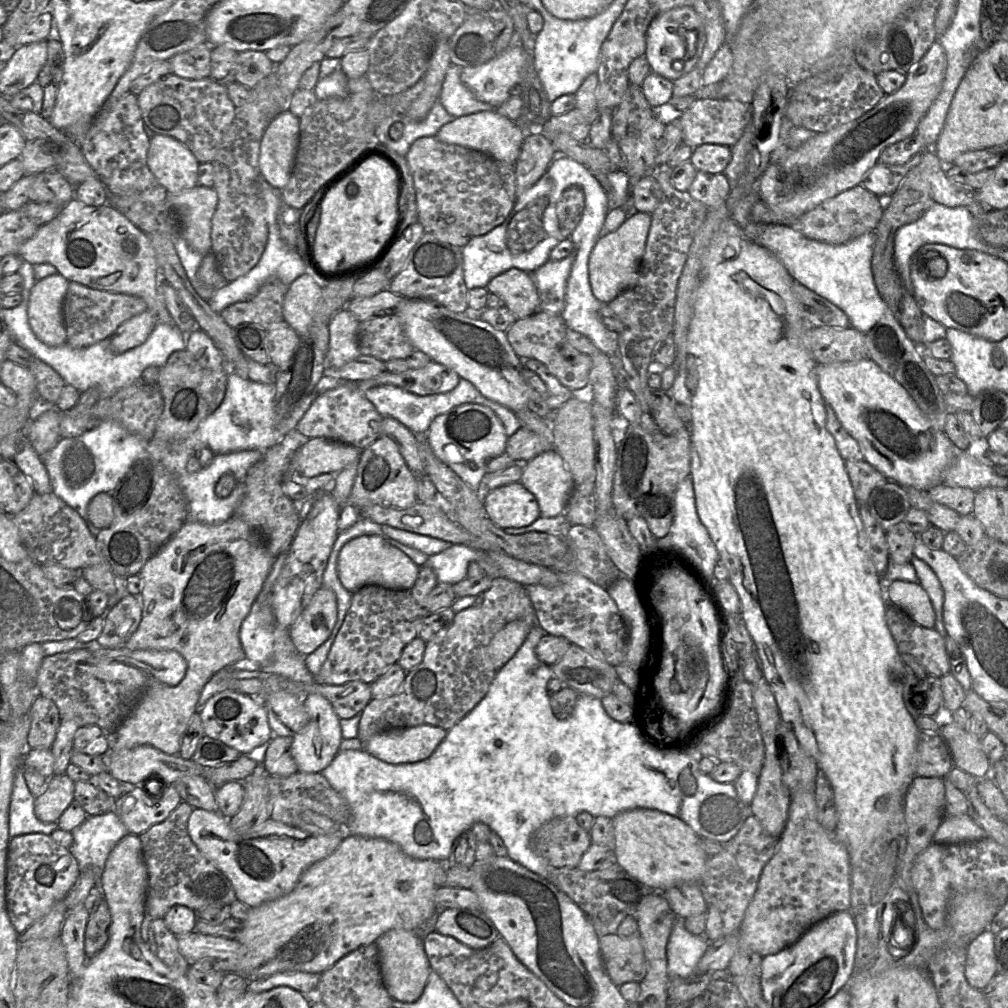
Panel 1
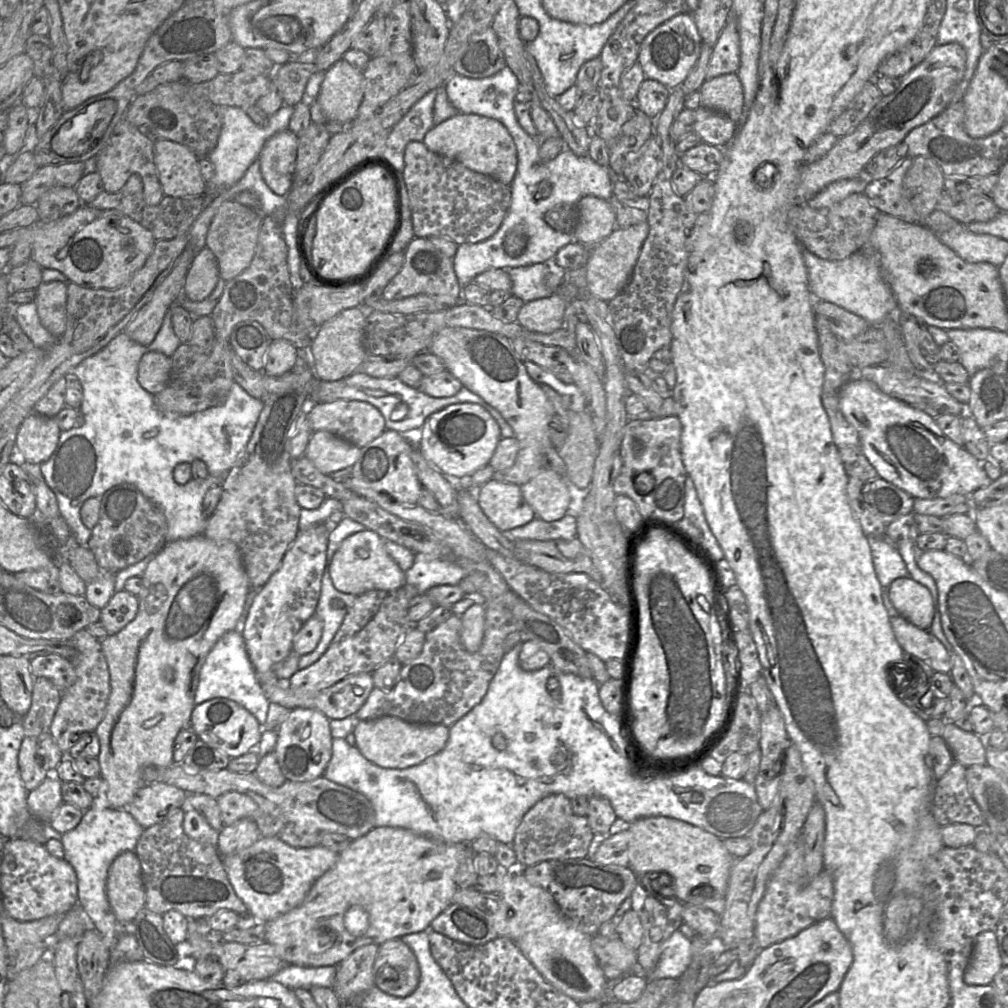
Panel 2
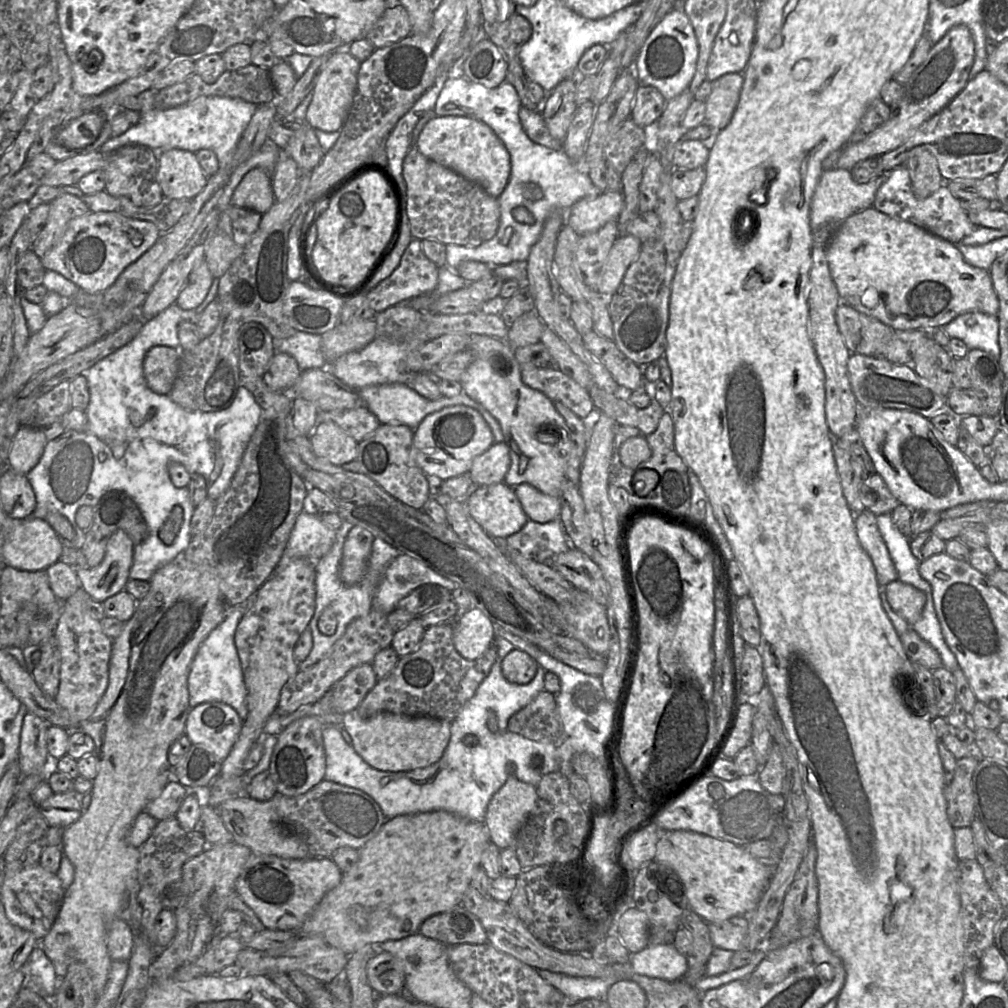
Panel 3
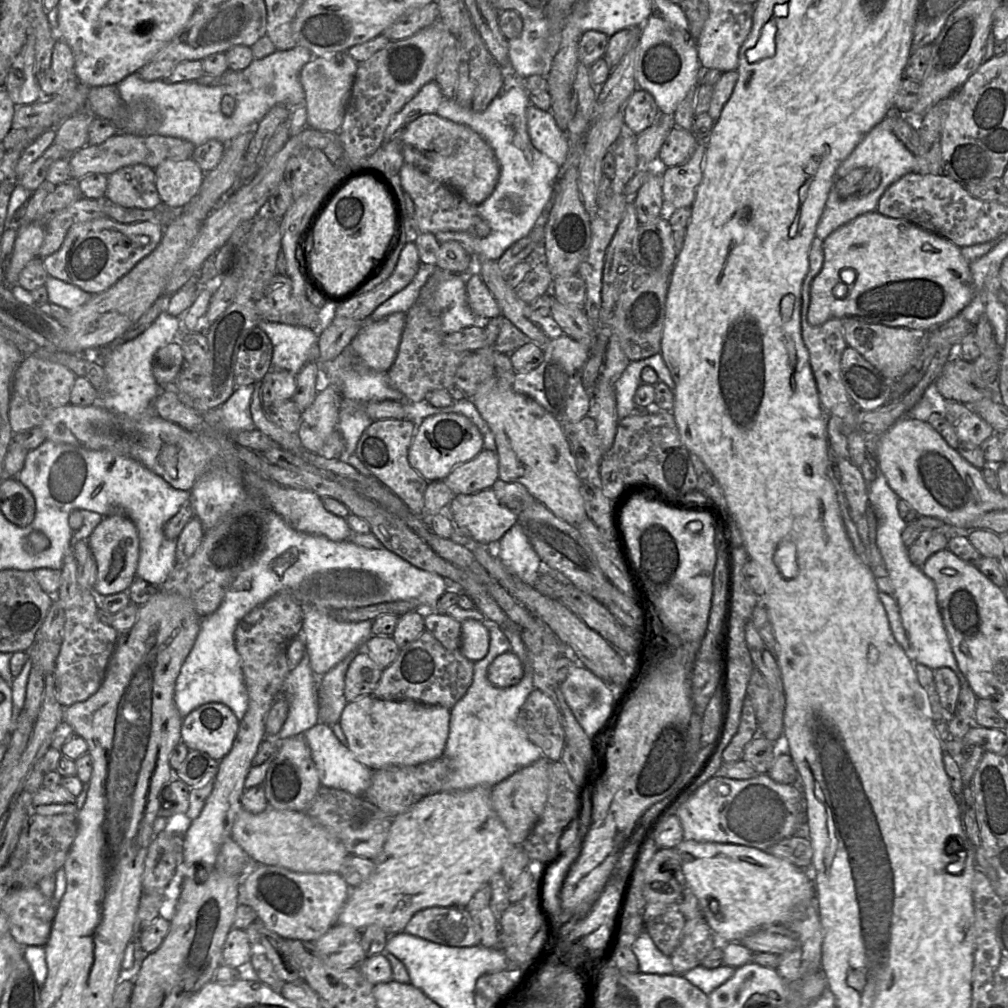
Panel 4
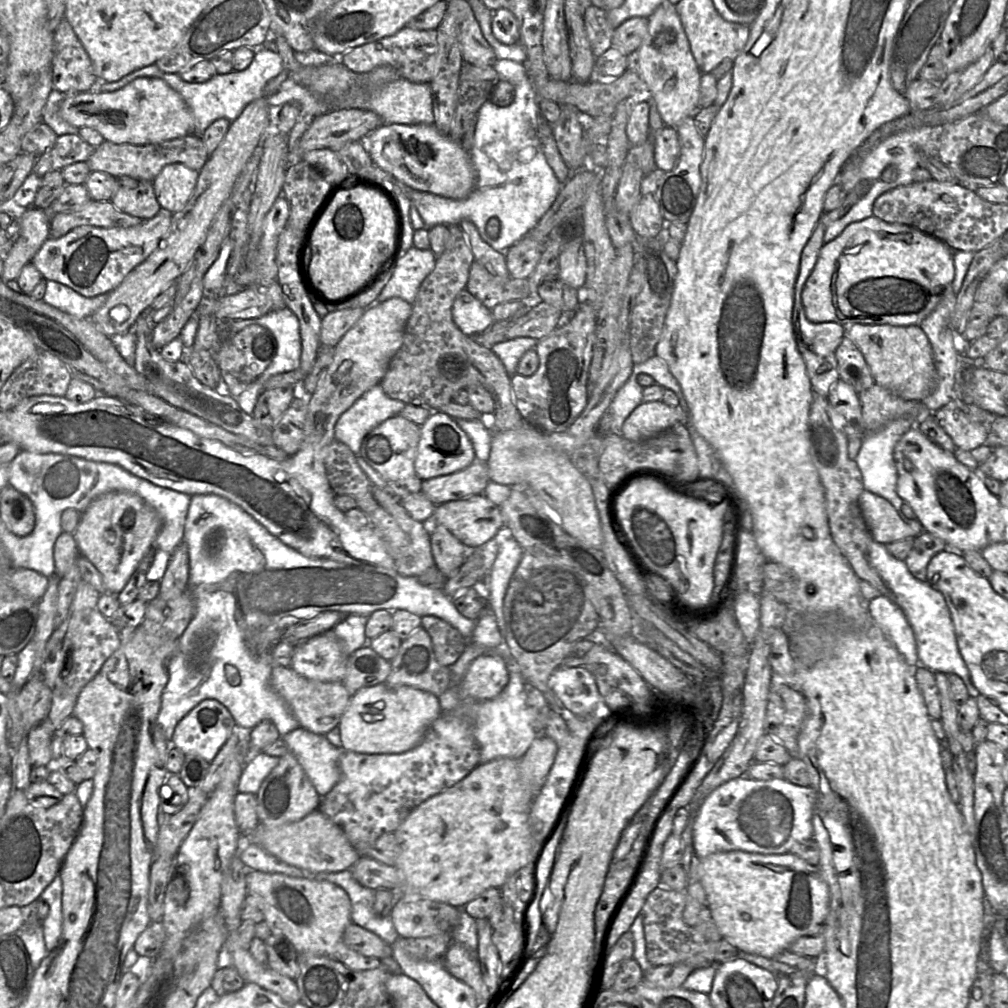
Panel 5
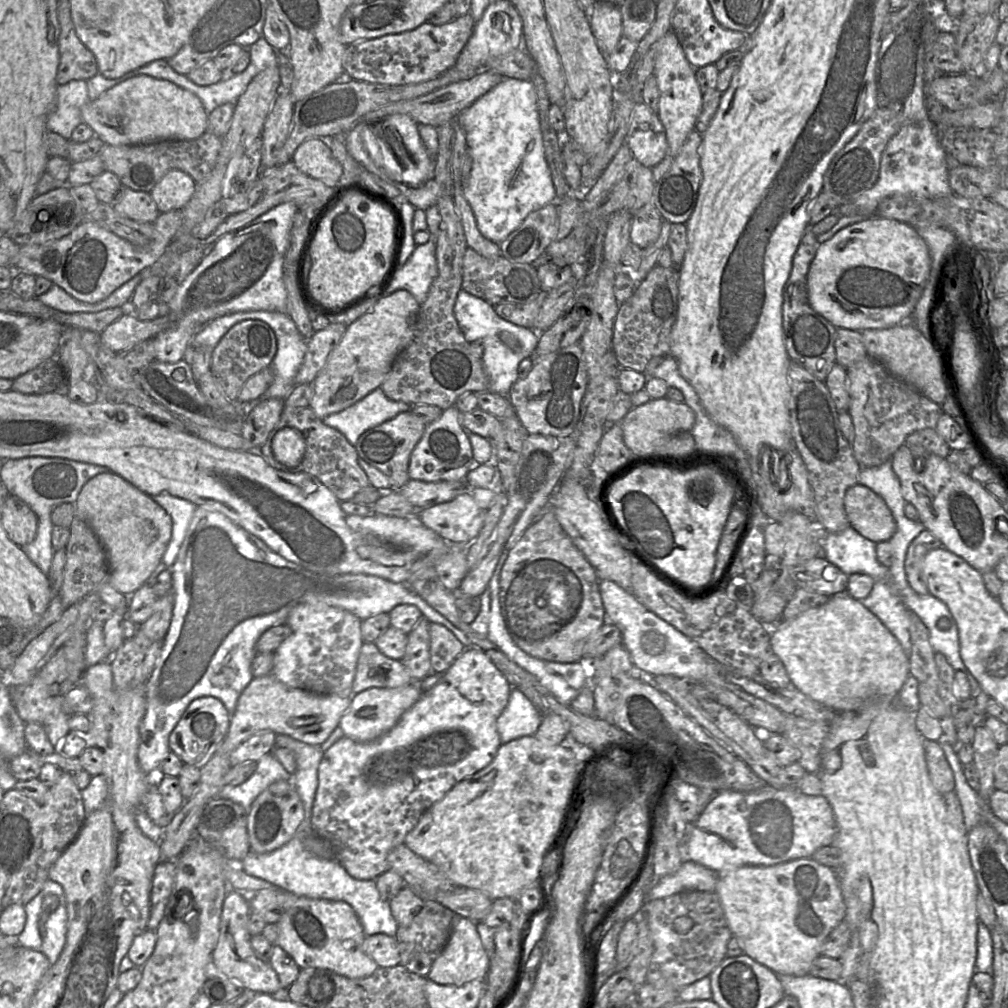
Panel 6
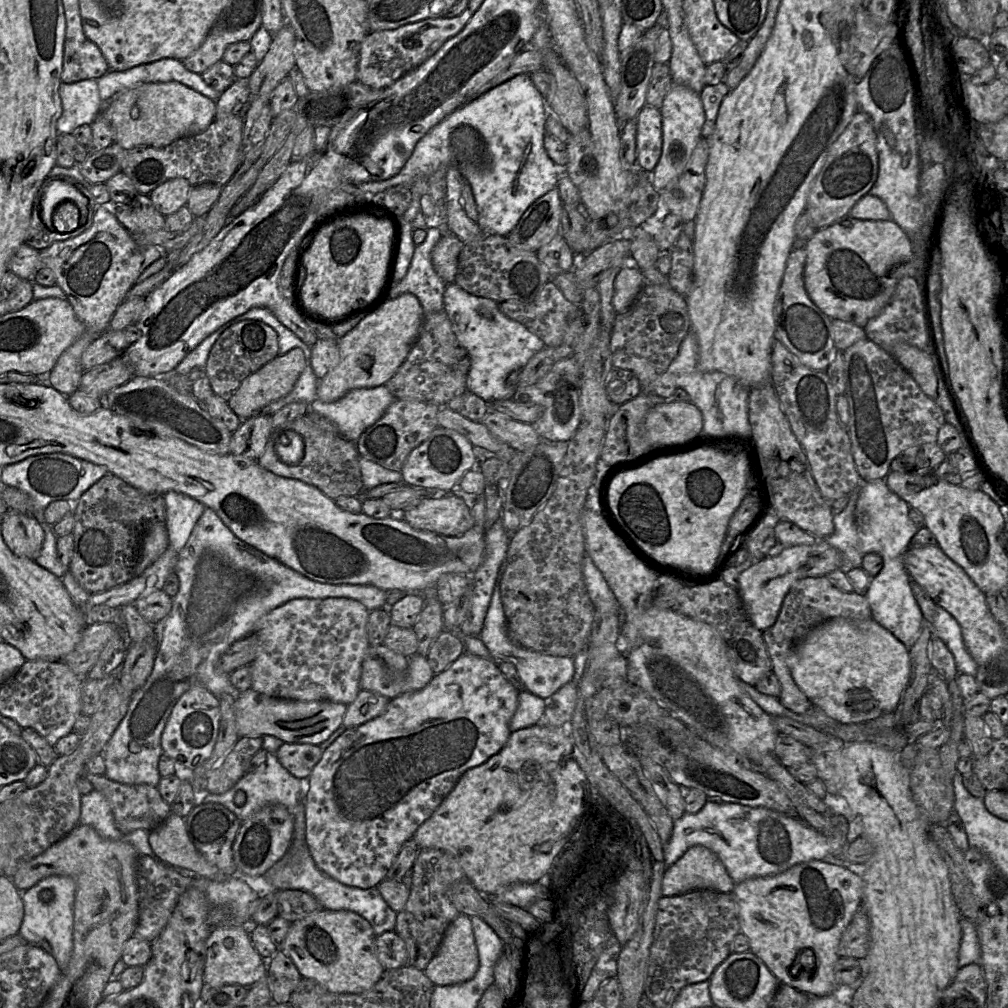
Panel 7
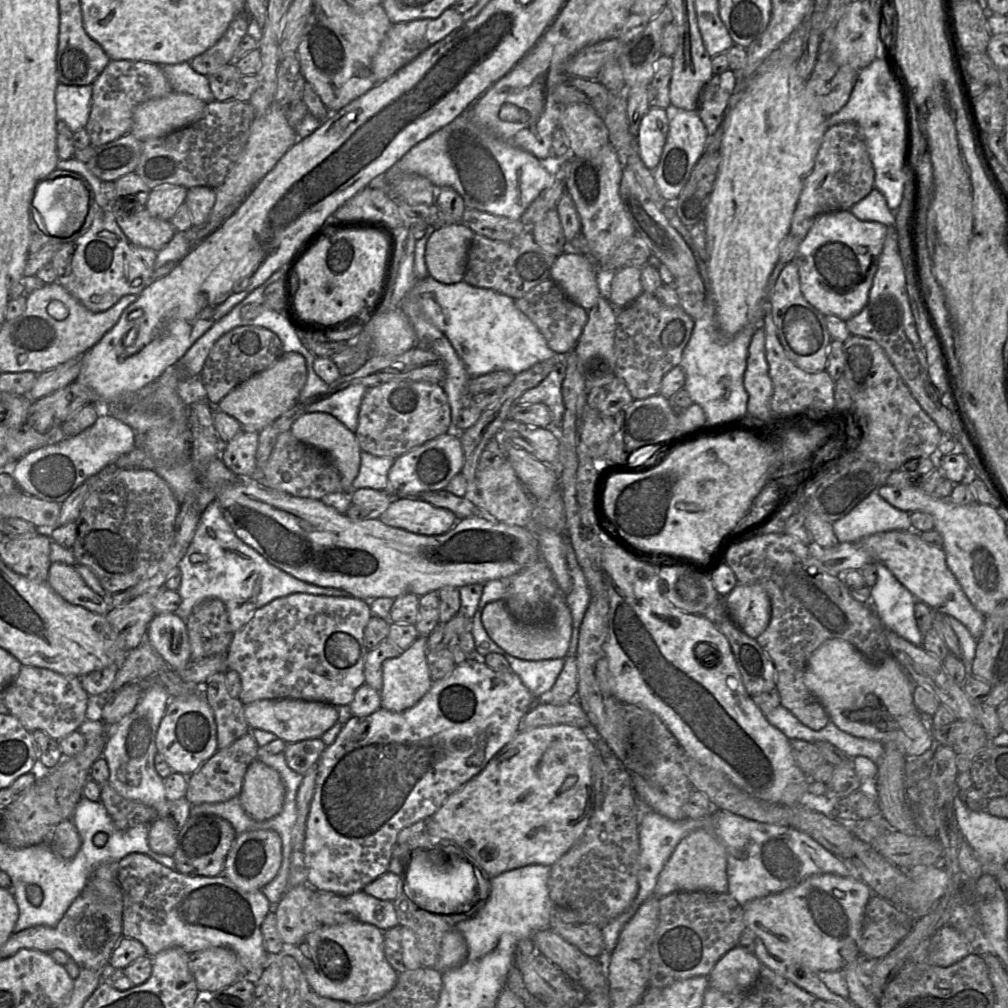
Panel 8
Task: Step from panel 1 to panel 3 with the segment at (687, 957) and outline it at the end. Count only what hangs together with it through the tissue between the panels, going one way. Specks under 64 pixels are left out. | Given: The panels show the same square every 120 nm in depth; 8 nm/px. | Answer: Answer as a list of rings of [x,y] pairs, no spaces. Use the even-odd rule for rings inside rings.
[[[673,943],[652,944],[631,955],[634,973],[667,981],[684,977],[688,971],[687,957]]]

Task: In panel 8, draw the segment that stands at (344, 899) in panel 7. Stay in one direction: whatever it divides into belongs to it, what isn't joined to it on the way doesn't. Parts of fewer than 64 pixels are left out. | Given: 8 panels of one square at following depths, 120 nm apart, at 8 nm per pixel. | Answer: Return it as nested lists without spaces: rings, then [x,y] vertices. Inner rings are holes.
[[[363,891],[346,897],[357,920],[373,925],[385,932],[399,926],[394,903],[379,900]]]

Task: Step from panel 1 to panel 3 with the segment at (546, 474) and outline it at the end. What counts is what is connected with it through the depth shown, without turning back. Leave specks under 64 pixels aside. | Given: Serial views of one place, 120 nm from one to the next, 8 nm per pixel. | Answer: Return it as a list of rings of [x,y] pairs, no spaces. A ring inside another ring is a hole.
[[[528,483],[514,487],[514,491],[530,520],[547,523],[559,518],[561,512],[559,497],[544,494]]]

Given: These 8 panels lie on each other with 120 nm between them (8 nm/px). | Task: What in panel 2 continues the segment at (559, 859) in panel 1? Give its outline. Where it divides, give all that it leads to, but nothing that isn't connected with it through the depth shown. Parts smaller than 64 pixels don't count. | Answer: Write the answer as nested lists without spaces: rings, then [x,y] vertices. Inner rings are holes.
[[[550,794],[539,800],[524,815],[511,847],[518,865],[528,867],[547,860],[585,858],[592,851],[597,839],[587,816],[574,813],[570,798],[564,794]]]

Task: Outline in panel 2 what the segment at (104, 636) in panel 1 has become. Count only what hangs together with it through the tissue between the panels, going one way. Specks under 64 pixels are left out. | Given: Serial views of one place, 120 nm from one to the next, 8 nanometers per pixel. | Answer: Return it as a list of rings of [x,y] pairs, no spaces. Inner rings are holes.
[[[125,589],[115,592],[108,604],[101,610],[100,620],[108,636],[114,635],[129,624],[139,609],[138,596]]]

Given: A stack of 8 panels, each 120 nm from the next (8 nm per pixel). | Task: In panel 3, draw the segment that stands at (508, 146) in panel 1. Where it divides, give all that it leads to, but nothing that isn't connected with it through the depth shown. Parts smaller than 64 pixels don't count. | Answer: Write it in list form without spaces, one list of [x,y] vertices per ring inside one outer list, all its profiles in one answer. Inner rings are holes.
[[[435,116],[424,126],[416,146],[422,155],[480,185],[495,199],[507,186],[511,175],[510,154],[495,132],[478,119]]]

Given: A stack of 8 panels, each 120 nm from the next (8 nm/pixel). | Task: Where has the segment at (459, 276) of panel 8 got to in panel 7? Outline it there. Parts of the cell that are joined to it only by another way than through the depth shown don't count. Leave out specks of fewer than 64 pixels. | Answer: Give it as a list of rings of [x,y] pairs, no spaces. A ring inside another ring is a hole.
[[[452,232],[444,233],[432,250],[431,262],[437,275],[446,283],[455,281],[458,258],[464,243]]]

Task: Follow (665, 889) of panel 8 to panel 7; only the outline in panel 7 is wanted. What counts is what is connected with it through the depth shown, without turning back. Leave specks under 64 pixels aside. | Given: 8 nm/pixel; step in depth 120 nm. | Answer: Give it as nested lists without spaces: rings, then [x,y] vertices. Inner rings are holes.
[[[692,846],[674,864],[666,867],[661,884],[663,897],[676,896],[694,890],[732,893],[734,882],[718,856],[704,846]]]

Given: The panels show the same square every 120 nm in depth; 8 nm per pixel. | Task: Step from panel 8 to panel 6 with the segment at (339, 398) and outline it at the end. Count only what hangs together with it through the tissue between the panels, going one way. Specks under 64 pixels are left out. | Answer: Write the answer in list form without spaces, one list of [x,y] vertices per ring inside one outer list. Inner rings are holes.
[[[378,387],[353,405],[324,417],[322,421],[342,433],[355,446],[366,430],[394,418],[401,412],[409,411],[410,407],[407,403],[389,399],[382,388]]]

